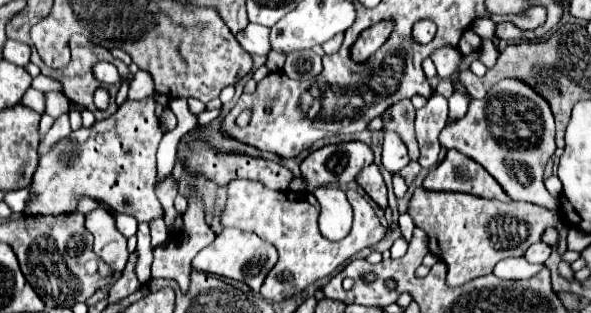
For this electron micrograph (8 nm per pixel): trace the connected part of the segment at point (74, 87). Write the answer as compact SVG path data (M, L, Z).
M73 35L73 37L71 37L71 63L69 63L65 69L49 69L49 67L41 61L39 53L31 47L31 63L39 65L43 75L49 75L49 77L55 77L57 81L61 81L61 83L63 83L63 93L65 93L65 97L67 97L69 101L79 103L79 105L83 105L85 109L89 109L89 111L95 115L95 119L105 119L105 117L111 117L111 115L119 109L119 105L115 103L117 91L119 91L119 83L107 85L107 89L109 89L109 93L111 93L111 105L107 107L107 111L99 111L99 109L93 105L93 91L101 85L101 83L95 79L95 75L93 75L93 67L95 67L99 61L111 61L111 63L115 63L115 65L119 67L117 71L119 71L121 77L131 77L131 71L129 71L129 67L127 67L123 61L117 63L117 61L111 57L111 53L109 53L107 49L97 47L95 43L91 43L91 39L85 39L85 35Z

